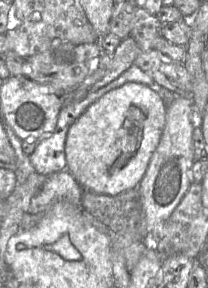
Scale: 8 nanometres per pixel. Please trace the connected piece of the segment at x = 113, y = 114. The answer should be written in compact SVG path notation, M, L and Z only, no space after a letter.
M128 82L112 89L91 104L70 126L65 154L67 169L84 191L97 194L118 195L138 187L157 148L166 121L166 105L155 91L155 86Z

